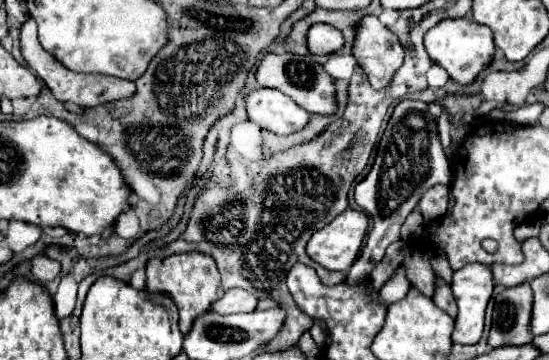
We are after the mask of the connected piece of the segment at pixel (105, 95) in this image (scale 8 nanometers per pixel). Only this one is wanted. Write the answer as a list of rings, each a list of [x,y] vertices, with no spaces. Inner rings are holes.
[[[28,18],[22,26],[20,26],[20,50],[22,50],[22,58],[28,62],[28,66],[36,72],[36,76],[40,76],[46,86],[50,88],[50,92],[60,100],[60,102],[74,102],[82,108],[92,108],[98,106],[102,102],[110,102],[116,98],[128,98],[134,94],[134,82],[130,80],[122,80],[122,78],[112,78],[106,74],[84,74],[84,72],[72,72],[72,70],[64,70],[64,66],[60,66],[60,62],[56,62],[56,58],[52,58],[38,42],[38,34],[36,34],[36,22],[32,18]]]

